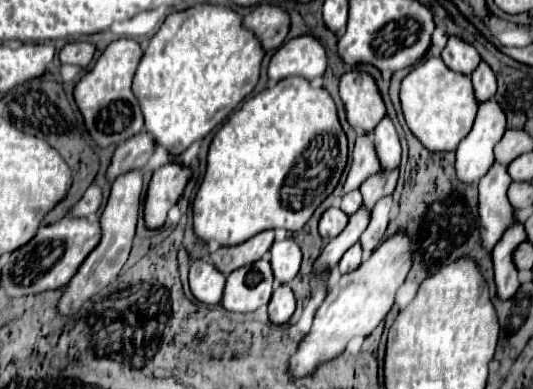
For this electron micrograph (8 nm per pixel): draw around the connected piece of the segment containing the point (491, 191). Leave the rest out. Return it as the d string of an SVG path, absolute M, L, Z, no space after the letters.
M492 165L492 169L480 179L478 185L478 215L480 215L480 245L486 253L492 253L498 239L516 223L514 207L506 197L512 183L504 165Z

